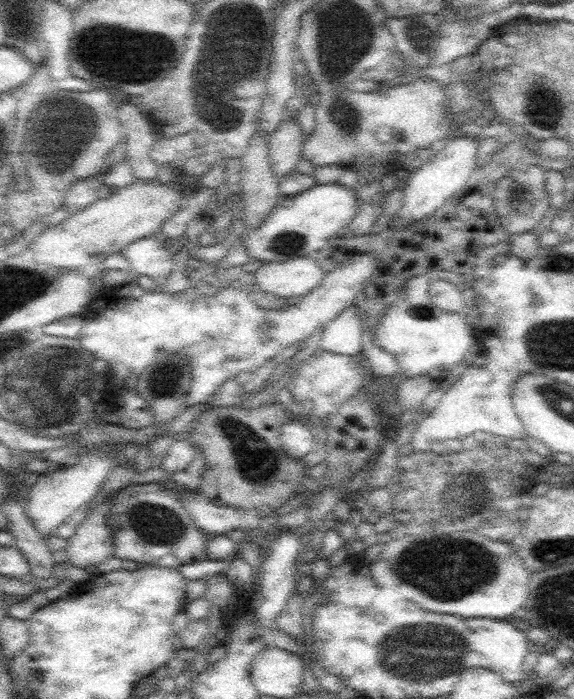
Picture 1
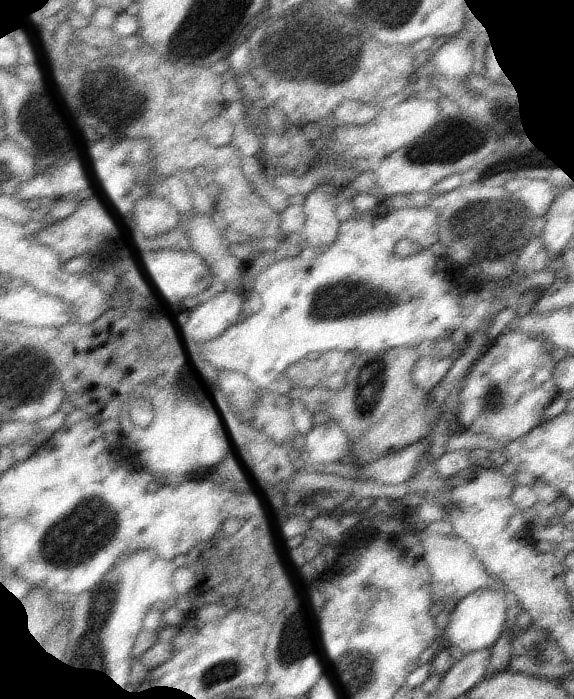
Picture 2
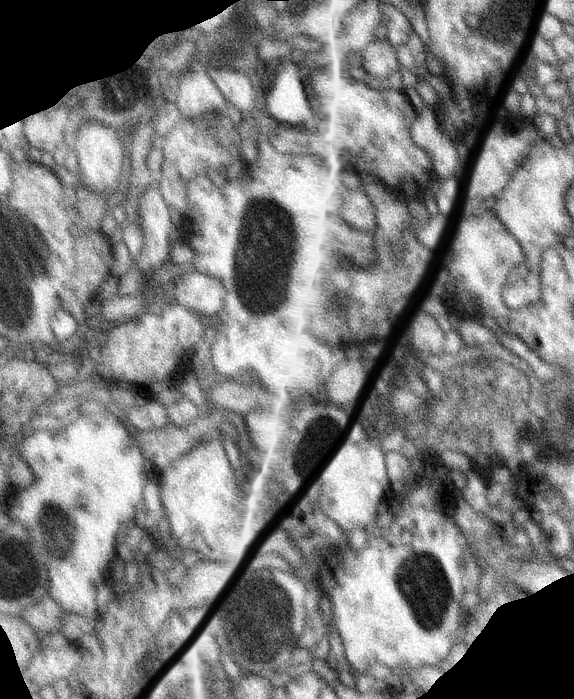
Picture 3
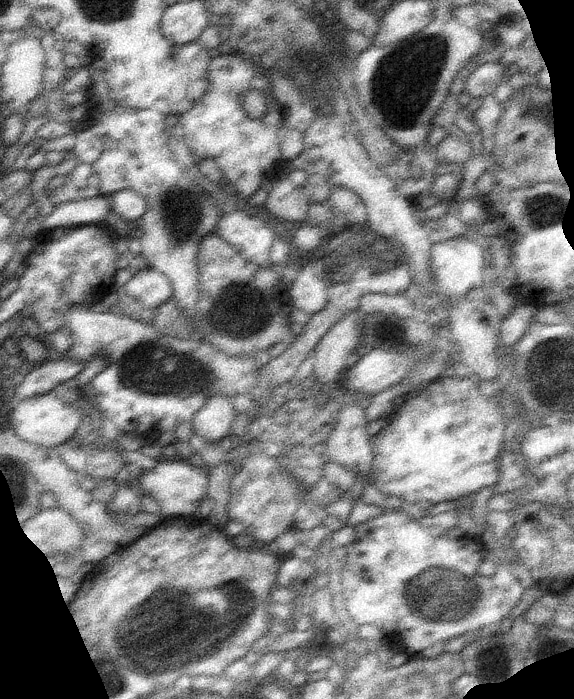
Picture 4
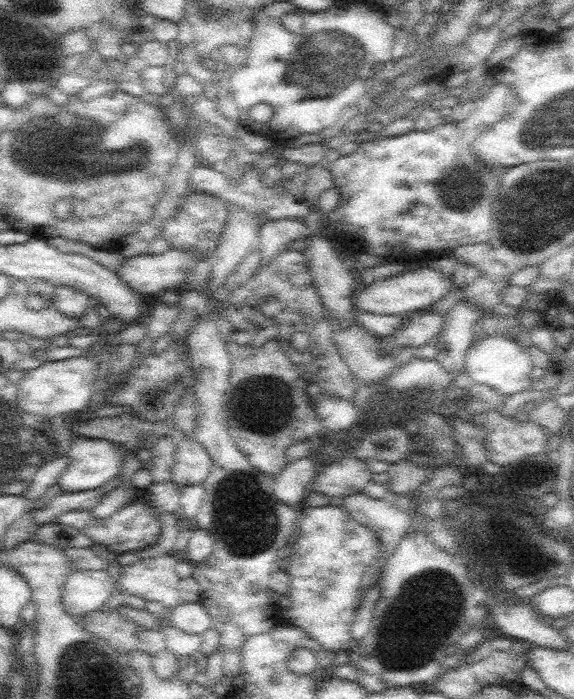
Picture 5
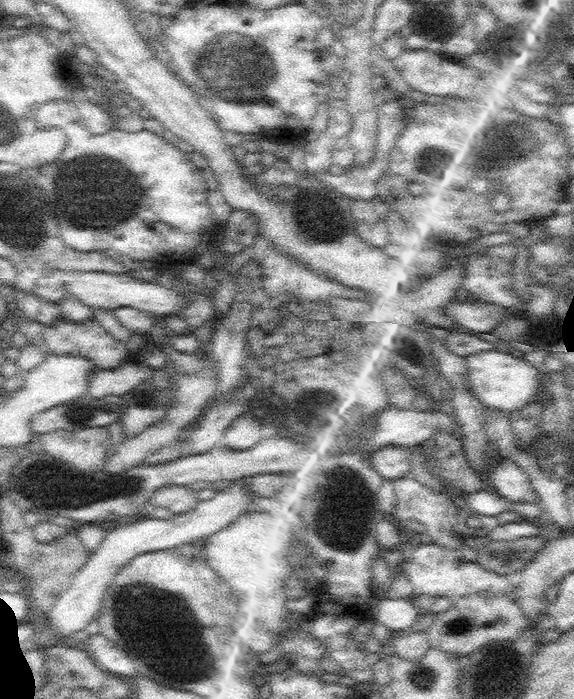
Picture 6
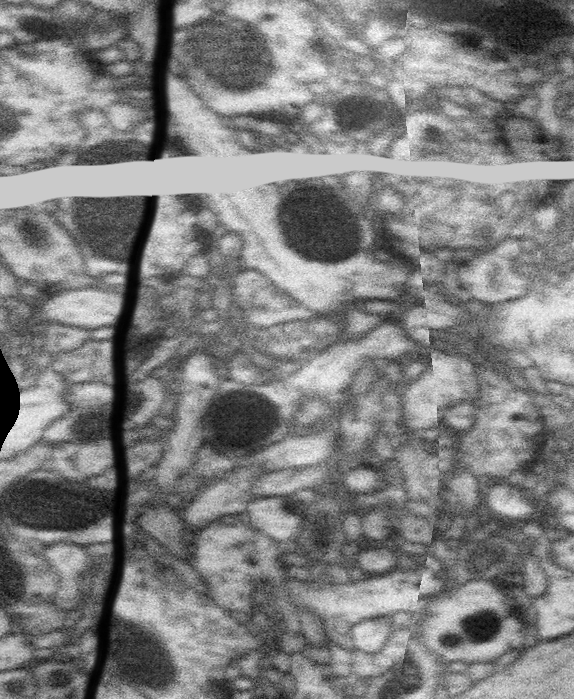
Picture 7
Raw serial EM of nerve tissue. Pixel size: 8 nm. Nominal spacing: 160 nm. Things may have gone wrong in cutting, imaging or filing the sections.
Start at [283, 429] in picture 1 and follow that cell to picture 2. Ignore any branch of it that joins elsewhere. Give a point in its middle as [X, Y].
[327, 443]

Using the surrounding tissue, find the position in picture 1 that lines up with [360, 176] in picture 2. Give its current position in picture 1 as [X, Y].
[108, 266]

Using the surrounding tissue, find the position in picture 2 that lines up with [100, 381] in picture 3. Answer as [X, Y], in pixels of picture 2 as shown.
[213, 170]

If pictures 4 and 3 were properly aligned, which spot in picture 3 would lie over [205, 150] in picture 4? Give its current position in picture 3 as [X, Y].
[464, 240]

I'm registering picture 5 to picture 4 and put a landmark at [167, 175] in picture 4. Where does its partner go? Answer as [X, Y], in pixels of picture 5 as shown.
[250, 558]

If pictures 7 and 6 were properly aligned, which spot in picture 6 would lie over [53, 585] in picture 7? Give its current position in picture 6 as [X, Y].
[47, 569]

